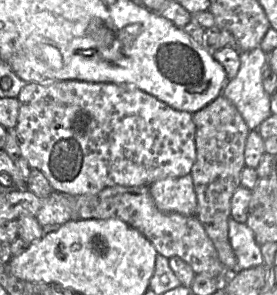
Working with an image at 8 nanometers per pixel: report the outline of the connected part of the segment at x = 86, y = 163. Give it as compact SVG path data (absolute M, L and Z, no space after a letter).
M63 80L52 83L27 83L18 95L19 114L16 133L21 156L24 157L32 169L40 170L48 179L55 191L71 195L96 194L110 186L139 186L167 178L182 177L191 174L196 158L195 124L192 114L187 111L173 109L154 96L138 89L128 88L120 84L85 82L78 80Z

